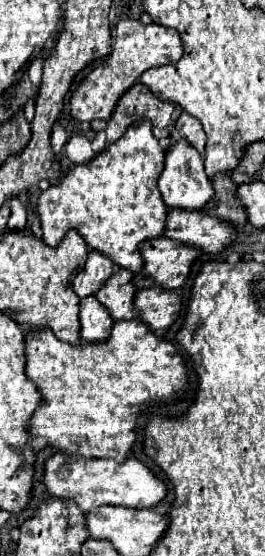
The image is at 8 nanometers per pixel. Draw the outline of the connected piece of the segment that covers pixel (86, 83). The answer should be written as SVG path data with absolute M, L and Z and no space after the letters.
M121 20L117 24L117 36L113 42L111 52L105 56L103 64L95 70L91 70L83 82L73 90L69 106L71 106L71 116L75 120L85 120L91 122L95 118L99 120L109 120L109 114L113 112L113 106L117 104L119 96L139 80L139 76L155 66L165 66L173 64L181 58L183 46L179 40L177 30L165 28L161 24L141 24L139 20Z

